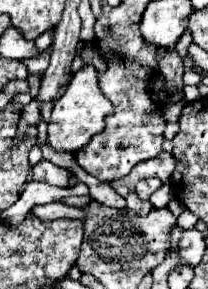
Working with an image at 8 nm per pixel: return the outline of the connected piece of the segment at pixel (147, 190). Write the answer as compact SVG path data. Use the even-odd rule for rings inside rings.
M146 178L146 180L142 180L142 182L136 184L134 192L138 194L140 200L150 200L150 196L152 196L160 186L162 186L162 182L160 182L158 178Z

